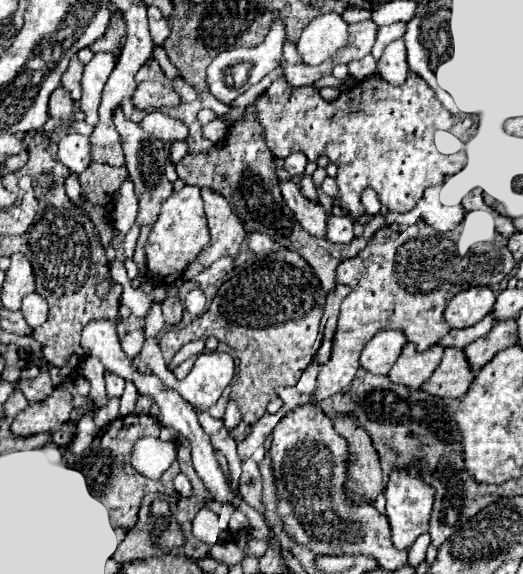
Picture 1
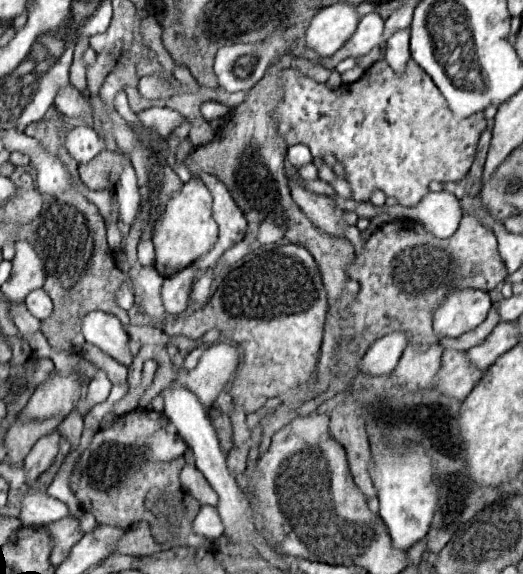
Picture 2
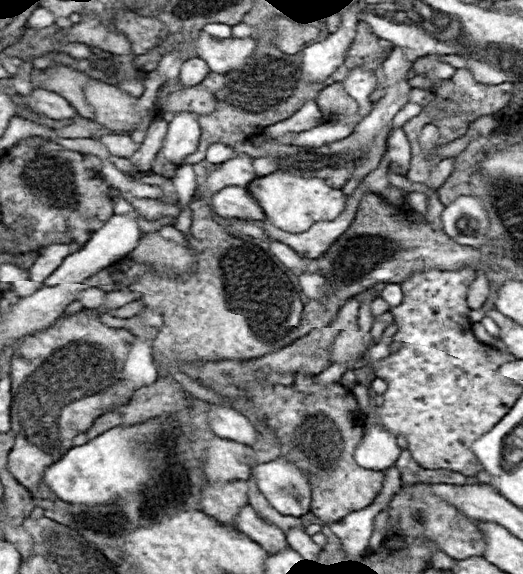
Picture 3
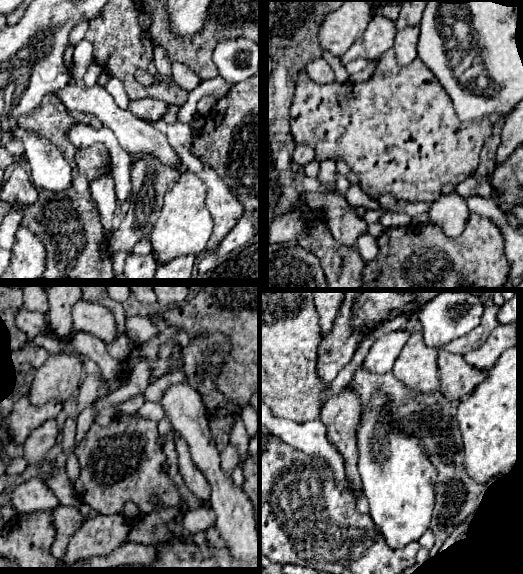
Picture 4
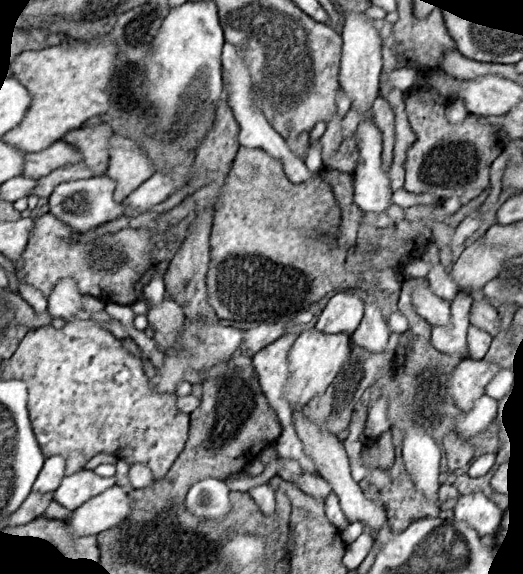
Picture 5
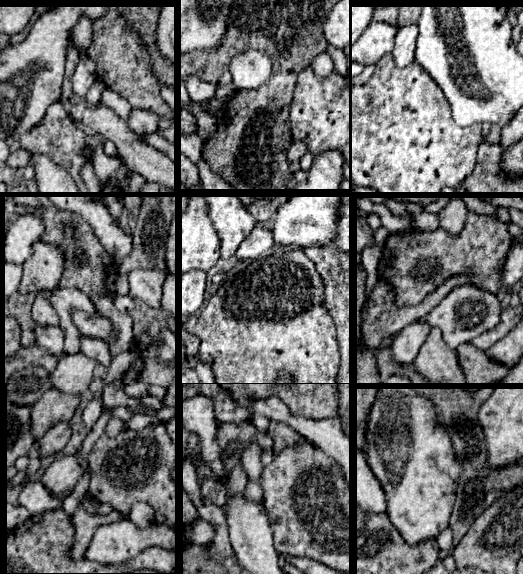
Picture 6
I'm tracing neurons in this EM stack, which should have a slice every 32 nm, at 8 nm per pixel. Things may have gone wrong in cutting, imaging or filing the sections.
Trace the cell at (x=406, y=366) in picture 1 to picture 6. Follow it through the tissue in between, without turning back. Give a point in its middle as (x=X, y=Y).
(x=436, y=361)

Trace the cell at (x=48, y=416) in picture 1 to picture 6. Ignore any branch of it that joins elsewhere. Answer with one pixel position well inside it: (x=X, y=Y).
(x=70, y=381)

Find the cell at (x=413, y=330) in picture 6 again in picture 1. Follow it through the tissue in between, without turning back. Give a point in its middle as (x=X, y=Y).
(x=378, y=358)

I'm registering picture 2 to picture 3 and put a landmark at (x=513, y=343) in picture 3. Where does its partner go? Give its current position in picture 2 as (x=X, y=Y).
(x=369, y=45)

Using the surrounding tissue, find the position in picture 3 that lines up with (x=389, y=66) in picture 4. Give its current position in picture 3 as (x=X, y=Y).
(x=497, y=360)

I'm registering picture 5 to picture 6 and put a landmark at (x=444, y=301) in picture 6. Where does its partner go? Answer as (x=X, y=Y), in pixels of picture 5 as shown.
(x=99, y=223)

